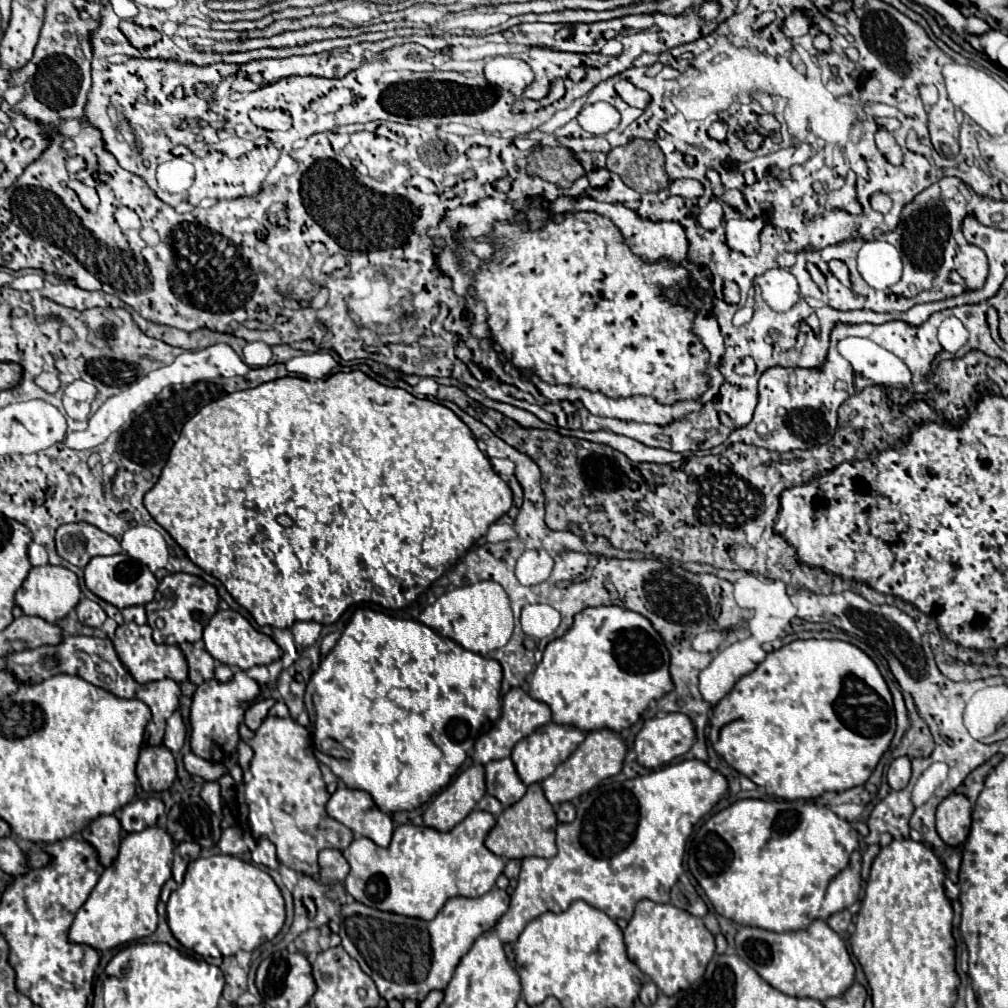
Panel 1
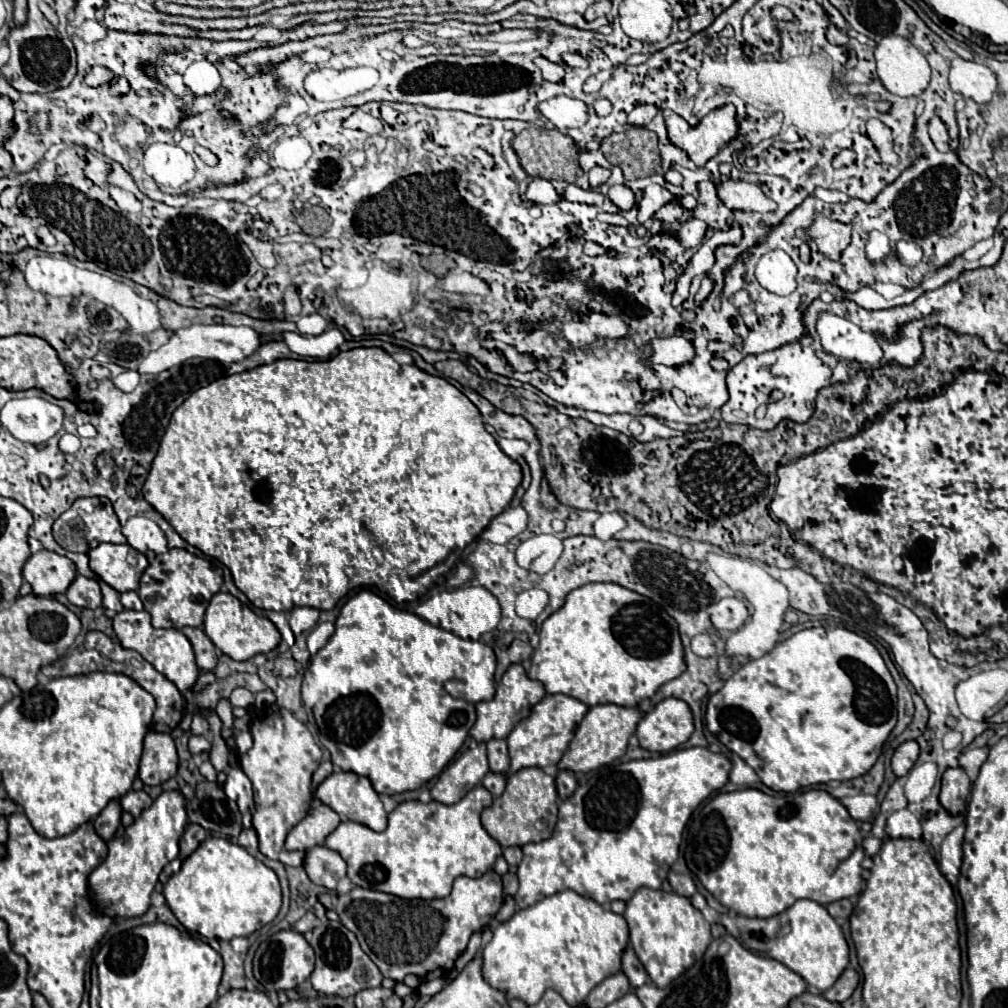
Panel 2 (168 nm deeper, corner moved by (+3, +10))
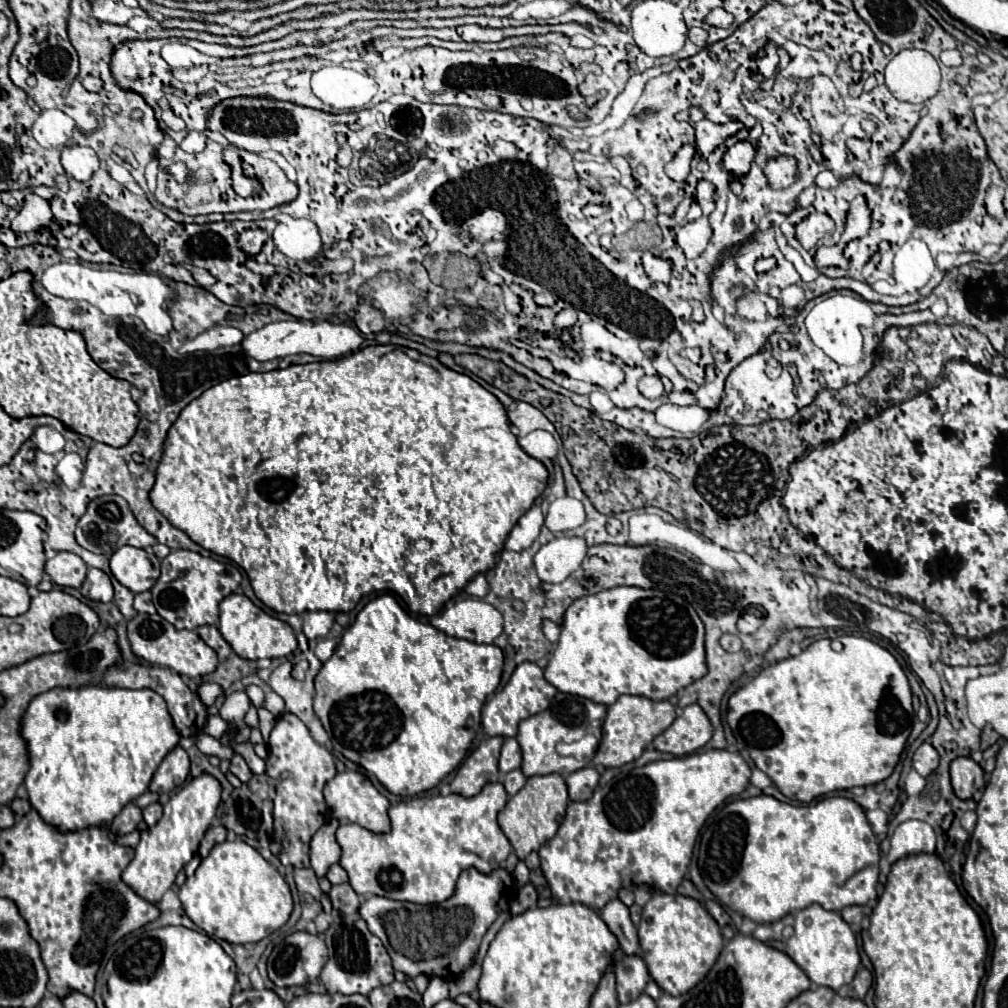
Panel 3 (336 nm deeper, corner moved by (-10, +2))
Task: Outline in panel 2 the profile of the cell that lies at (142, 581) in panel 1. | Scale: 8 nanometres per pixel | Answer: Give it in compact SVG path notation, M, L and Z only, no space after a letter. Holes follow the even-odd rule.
M99 544L89 550L91 570L117 592L137 590L145 572L147 558L129 544Z

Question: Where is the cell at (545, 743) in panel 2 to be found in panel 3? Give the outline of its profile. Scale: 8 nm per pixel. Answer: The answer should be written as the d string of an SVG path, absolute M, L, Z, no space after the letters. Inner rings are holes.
M558 692L550 700L550 706L544 712L534 714L534 716L520 722L516 740L520 742L522 756L524 756L524 762L522 762L524 776L530 778L530 776L544 776L544 774L556 772L556 766L560 760L560 754L556 752L556 744L558 742L574 742L574 740L582 738L584 734L598 736L600 726L604 722L604 716L606 716L606 706L594 704L592 700L586 700L586 698Z

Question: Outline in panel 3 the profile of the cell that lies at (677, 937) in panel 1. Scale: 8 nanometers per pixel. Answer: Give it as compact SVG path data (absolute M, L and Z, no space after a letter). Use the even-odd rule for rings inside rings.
M654 894L642 910L638 926L642 958L654 982L672 996L682 996L714 966L722 950L722 932L706 908L682 894Z

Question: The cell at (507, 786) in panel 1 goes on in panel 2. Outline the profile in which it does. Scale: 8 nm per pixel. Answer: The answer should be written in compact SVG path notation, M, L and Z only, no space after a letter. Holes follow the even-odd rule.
M489 740L487 742L487 758L489 758L489 768L493 772L505 772L509 774L509 752L507 752L507 742L505 740Z

